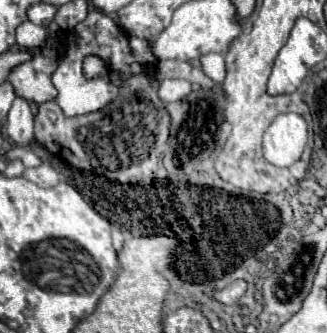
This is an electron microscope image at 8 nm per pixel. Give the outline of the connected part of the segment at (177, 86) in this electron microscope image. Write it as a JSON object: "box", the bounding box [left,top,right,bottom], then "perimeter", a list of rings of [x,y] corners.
{"box":[158,79,190,103],"perimeter":[[[164,79],[160,81],[160,87],[158,87],[158,97],[164,103],[182,101],[186,99],[188,93],[190,93],[190,83],[184,79]]]}

